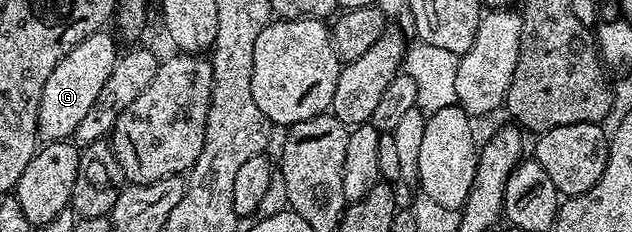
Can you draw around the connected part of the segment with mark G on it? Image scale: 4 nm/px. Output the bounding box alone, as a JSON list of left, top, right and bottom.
[37,30,118,142]

